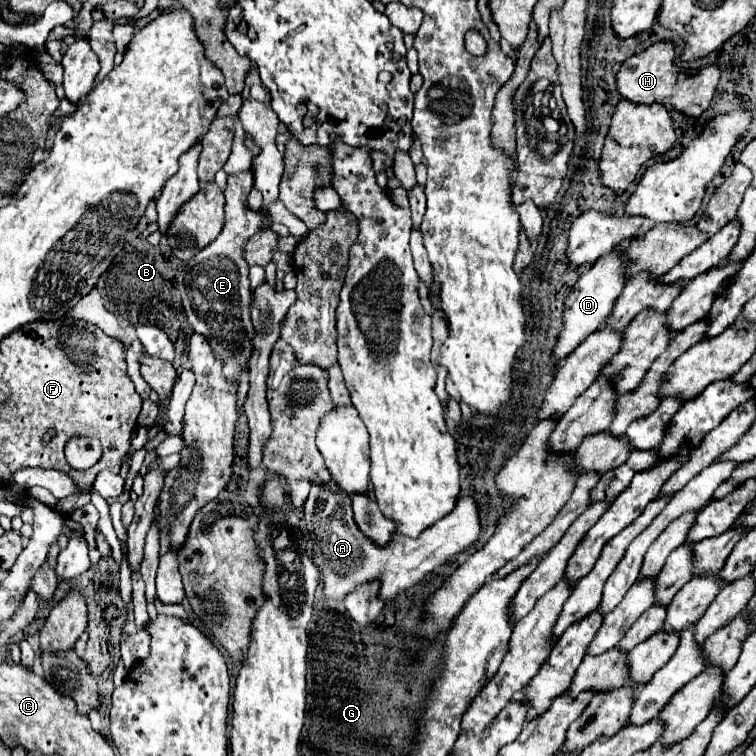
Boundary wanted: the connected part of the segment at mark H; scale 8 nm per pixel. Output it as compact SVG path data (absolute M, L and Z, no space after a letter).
M658 40L646 50L630 56L618 70L618 92L622 94L622 98L640 104L660 102L666 106L674 106L688 116L698 118L712 102L712 96L720 82L720 66L708 64L700 68L696 74L688 76L680 72L674 58L676 58L676 46L670 40Z

